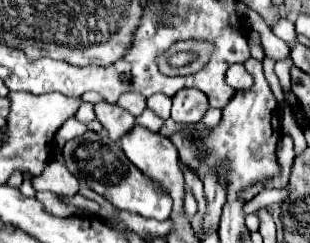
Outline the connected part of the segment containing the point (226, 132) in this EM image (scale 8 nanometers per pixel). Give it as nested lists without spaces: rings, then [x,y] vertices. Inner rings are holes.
[[[247,59],[245,69],[253,75],[253,87],[249,91],[237,91],[235,97],[223,107],[223,117],[215,131],[205,129],[189,129],[187,133],[177,133],[171,137],[173,145],[179,151],[181,163],[195,169],[199,175],[211,171],[215,165],[231,167],[229,187],[227,187],[227,203],[243,207],[239,201],[239,191],[249,187],[255,181],[273,177],[279,171],[275,149],[281,139],[281,127],[277,121],[277,99],[271,93],[271,87],[263,73],[263,63],[257,59]]]

